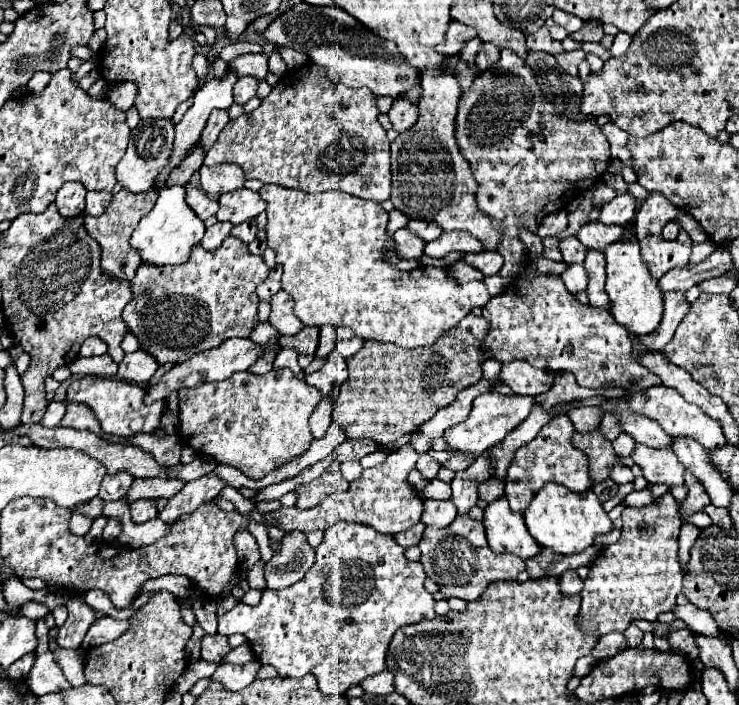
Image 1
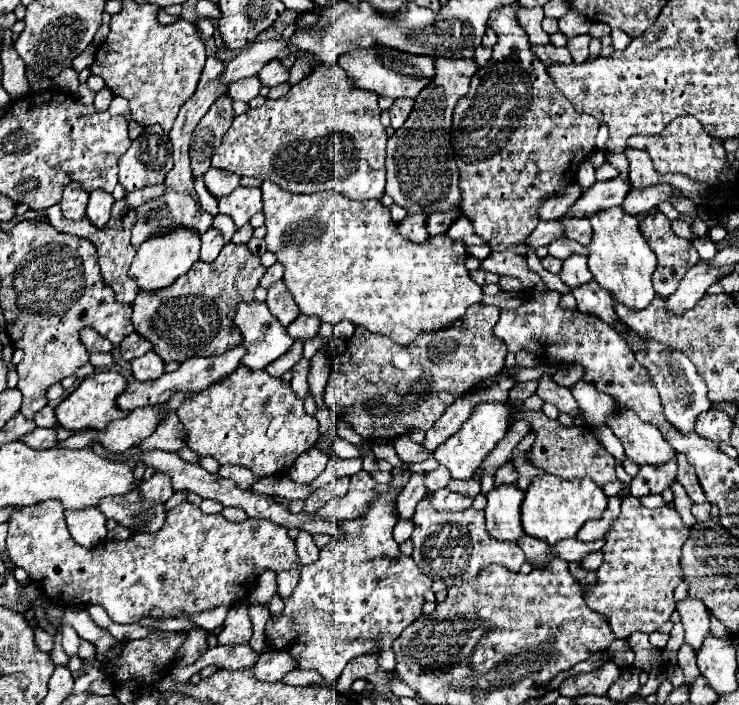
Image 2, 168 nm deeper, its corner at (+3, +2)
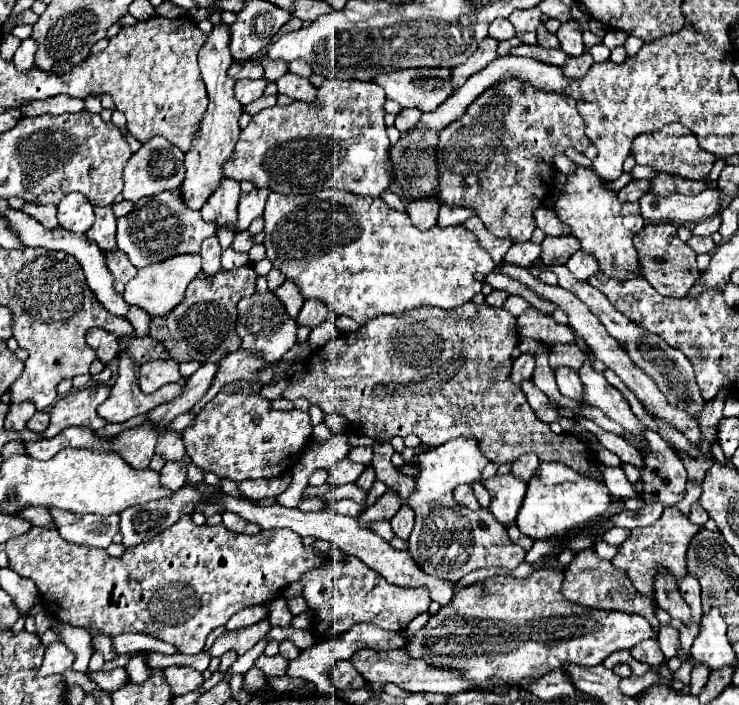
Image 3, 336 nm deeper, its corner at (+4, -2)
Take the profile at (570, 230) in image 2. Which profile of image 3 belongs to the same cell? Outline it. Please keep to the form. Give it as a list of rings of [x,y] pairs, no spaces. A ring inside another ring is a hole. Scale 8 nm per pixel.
[[[539,208],[539,210],[535,210],[535,222],[537,222],[537,226],[547,234],[547,236],[565,236],[565,234],[571,234],[571,226],[567,226],[567,224],[563,224],[561,220],[559,220],[559,216],[555,214],[555,210],[551,210],[551,208]]]

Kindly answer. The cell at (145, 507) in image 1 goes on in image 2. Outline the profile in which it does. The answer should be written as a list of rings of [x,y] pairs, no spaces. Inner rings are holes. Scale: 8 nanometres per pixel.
[[[154,474],[150,480],[146,480],[140,486],[140,494],[148,500],[148,502],[166,502],[174,490],[172,490],[172,482],[168,478],[168,474]]]

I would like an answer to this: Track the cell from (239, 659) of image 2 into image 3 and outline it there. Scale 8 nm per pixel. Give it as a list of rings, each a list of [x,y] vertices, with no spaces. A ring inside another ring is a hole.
[[[261,654],[255,660],[255,668],[259,668],[265,676],[283,676],[283,670],[287,668],[287,660],[283,656],[271,656],[267,658],[265,654]]]

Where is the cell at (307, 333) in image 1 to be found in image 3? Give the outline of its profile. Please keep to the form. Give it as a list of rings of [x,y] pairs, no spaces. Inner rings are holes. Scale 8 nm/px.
[[[305,300],[303,308],[301,308],[299,316],[297,316],[297,324],[315,328],[315,326],[323,324],[329,316],[331,316],[331,310],[327,310],[327,306],[323,306],[321,302],[307,302]]]

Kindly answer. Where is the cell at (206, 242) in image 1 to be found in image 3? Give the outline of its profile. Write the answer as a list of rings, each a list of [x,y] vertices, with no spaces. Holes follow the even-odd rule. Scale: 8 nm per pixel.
[[[217,236],[203,240],[201,258],[203,258],[203,272],[205,274],[215,274],[221,268],[221,246],[219,246]]]

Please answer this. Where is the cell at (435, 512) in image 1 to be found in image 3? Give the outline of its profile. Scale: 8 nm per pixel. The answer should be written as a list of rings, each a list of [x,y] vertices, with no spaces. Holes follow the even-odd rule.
[[[461,484],[461,486],[457,486],[457,488],[453,490],[453,498],[455,498],[461,506],[467,506],[469,510],[479,510],[479,508],[481,508],[479,502],[475,500],[475,496],[473,496],[471,484]]]

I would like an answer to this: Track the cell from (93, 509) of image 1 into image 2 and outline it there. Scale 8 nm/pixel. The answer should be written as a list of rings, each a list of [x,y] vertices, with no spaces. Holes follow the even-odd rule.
[[[132,490],[126,496],[104,498],[98,508],[106,518],[114,518],[120,526],[132,530],[134,534],[150,534],[164,526],[166,508],[162,502],[146,502],[142,500],[138,490]]]

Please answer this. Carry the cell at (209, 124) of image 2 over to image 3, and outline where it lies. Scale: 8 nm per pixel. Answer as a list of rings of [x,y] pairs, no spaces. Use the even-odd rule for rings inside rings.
[[[227,24],[215,26],[213,32],[207,36],[207,42],[199,50],[199,70],[201,70],[203,82],[207,86],[209,106],[199,122],[199,130],[195,132],[191,148],[185,154],[185,170],[187,172],[185,172],[185,180],[181,186],[181,194],[187,202],[187,206],[191,206],[193,210],[201,210],[203,202],[211,196],[211,192],[223,178],[223,172],[219,170],[221,162],[225,162],[233,154],[233,146],[241,132],[237,120],[243,112],[243,106],[233,96],[235,82],[231,82],[231,78],[227,78],[227,66],[231,66],[231,64],[233,64],[233,58],[229,52],[229,26]]]

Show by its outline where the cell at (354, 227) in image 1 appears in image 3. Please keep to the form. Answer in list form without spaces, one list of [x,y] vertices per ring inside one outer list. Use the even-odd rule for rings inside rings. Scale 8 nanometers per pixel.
[[[327,188],[307,196],[283,196],[271,192],[263,212],[265,218],[265,248],[267,258],[287,280],[295,282],[305,300],[325,302],[337,316],[349,316],[359,326],[385,314],[401,316],[409,310],[423,306],[457,308],[471,302],[481,292],[483,282],[473,278],[475,272],[491,272],[495,268],[489,254],[475,242],[475,234],[463,230],[463,226],[439,228],[419,232],[407,220],[407,212],[391,210],[381,198],[359,198],[343,190]]]

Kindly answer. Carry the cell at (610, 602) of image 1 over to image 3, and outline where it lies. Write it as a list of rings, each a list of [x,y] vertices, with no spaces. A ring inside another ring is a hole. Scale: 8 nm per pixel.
[[[665,508],[665,512],[661,514],[661,518],[649,526],[647,532],[633,532],[627,536],[627,540],[619,546],[619,552],[615,554],[615,558],[611,560],[611,564],[619,570],[625,570],[633,588],[643,594],[649,596],[653,600],[653,614],[657,614],[657,604],[655,604],[655,578],[659,576],[659,570],[667,570],[675,576],[675,582],[681,582],[681,578],[687,576],[687,566],[685,566],[685,552],[687,546],[691,542],[691,538],[697,534],[699,526],[691,524],[687,516],[683,516],[677,508]]]

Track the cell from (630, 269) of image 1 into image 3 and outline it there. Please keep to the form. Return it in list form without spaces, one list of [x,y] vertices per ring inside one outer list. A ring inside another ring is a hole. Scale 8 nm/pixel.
[[[577,168],[575,174],[567,176],[567,182],[557,200],[557,214],[563,222],[573,228],[573,236],[581,242],[581,250],[595,256],[599,262],[599,272],[617,278],[621,282],[639,278],[641,264],[639,254],[633,246],[633,236],[645,226],[637,202],[619,202],[615,192],[603,188],[601,180],[589,168]]]

